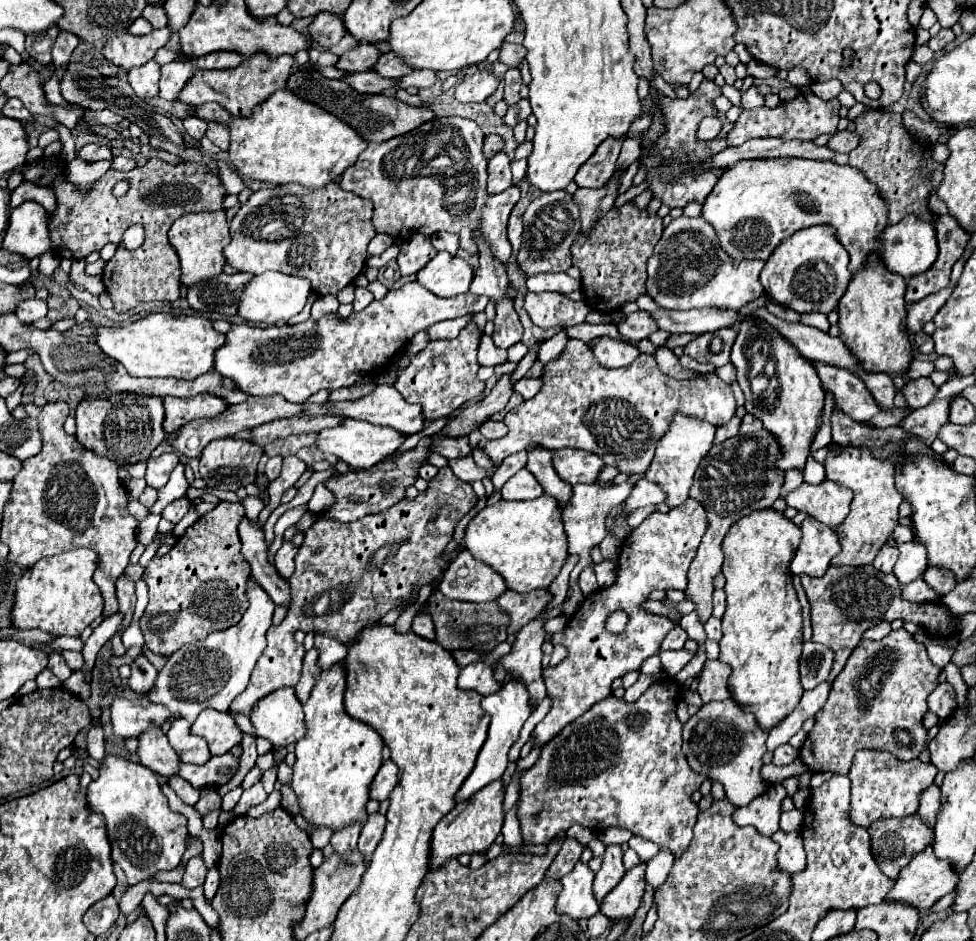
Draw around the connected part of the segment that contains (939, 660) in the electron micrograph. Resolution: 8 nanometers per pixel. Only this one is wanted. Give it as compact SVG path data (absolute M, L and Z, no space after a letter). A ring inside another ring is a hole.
M927 645L927 653L929 653L929 659L933 661L933 665L937 665L937 667L943 671L945 665L951 661L953 649L939 647L939 645Z

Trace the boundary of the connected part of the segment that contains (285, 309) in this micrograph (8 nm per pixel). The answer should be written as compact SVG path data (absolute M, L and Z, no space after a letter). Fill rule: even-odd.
M267 271L257 275L241 295L239 315L255 325L275 325L279 321L289 321L293 315L301 313L311 295L311 281L305 277L285 275L277 271Z

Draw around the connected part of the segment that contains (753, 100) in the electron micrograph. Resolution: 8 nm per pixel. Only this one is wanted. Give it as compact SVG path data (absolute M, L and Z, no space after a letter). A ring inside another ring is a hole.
M753 85L749 87L745 93L741 93L741 105L743 109L755 109L763 105L763 95L759 93L759 89Z

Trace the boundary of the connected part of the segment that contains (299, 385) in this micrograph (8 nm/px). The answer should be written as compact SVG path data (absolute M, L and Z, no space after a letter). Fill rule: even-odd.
M417 281L405 283L399 291L389 291L383 299L371 301L363 311L351 313L347 319L337 319L323 315L319 321L305 321L299 325L283 325L283 327L251 327L251 325L231 325L229 333L225 333L225 343L215 349L215 367L223 377L229 377L237 383L237 387L249 395L283 395L289 401L305 401L319 389L337 389L337 387L349 387L361 377L373 373L377 365L389 363L393 355L397 355L405 343L421 329L427 329L429 325L437 323L439 319L453 319L463 317L467 313L479 313L489 303L489 297L473 295L471 291L441 299L435 297L431 291L423 289Z

